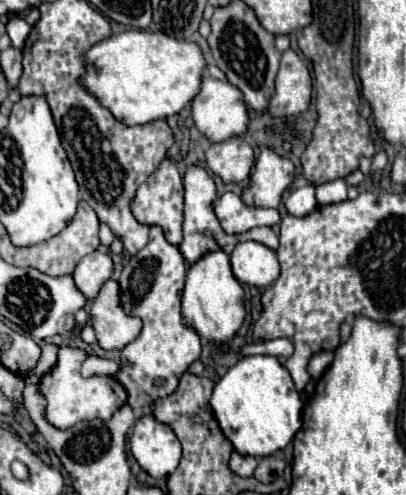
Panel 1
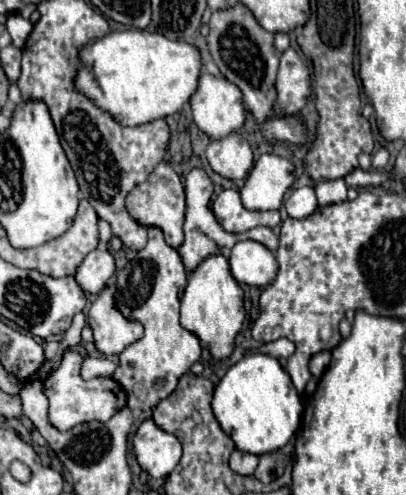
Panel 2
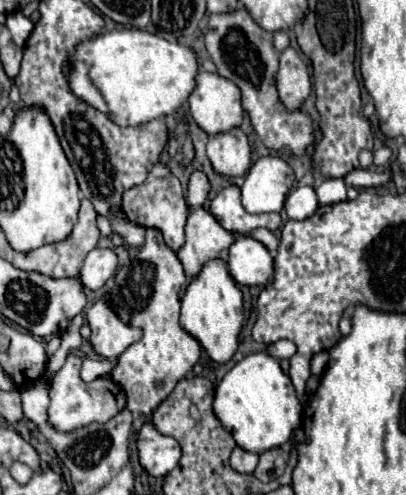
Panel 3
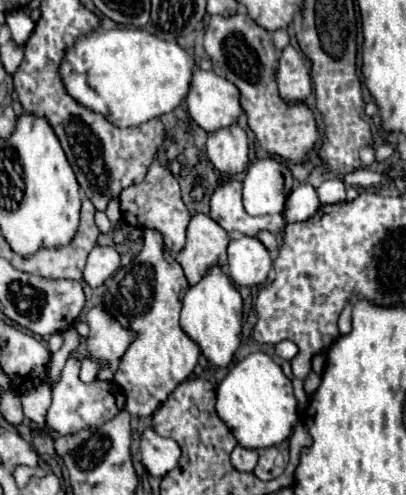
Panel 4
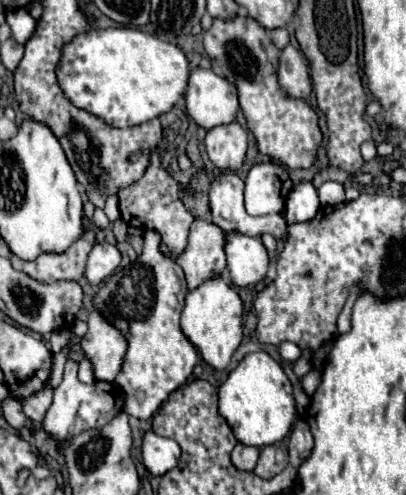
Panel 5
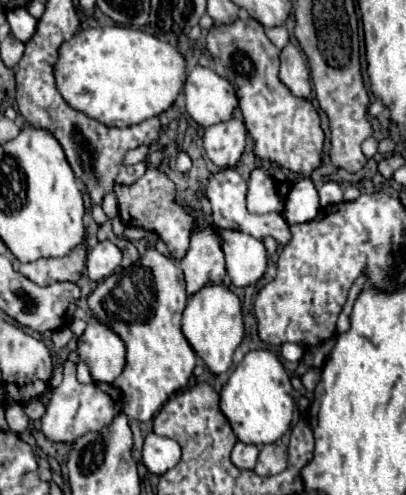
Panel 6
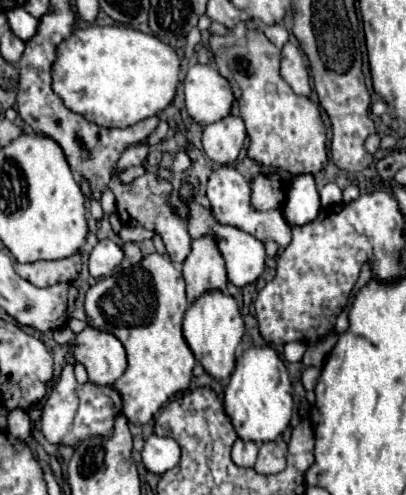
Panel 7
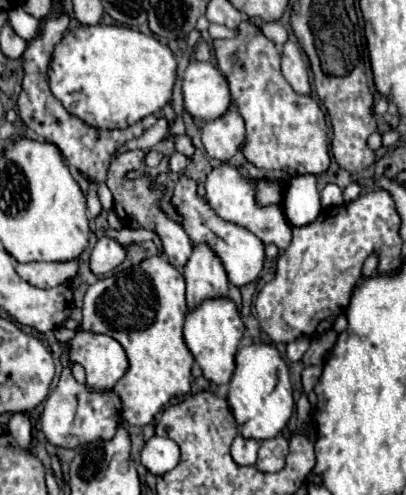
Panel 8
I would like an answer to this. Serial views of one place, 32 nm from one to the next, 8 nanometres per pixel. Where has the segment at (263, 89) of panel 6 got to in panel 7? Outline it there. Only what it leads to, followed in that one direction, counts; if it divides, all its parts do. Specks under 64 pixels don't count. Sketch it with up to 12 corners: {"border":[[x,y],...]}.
{"border":[[254,20],[210,36],[250,138],[248,156],[290,174],[326,166],[310,98],[280,76]]}

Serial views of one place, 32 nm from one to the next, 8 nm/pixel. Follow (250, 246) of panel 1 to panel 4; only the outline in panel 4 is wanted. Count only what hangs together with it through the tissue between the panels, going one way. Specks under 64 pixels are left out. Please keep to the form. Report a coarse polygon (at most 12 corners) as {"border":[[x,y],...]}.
{"border":[[252,236],[228,244],[228,276],[264,284],[272,258]]}

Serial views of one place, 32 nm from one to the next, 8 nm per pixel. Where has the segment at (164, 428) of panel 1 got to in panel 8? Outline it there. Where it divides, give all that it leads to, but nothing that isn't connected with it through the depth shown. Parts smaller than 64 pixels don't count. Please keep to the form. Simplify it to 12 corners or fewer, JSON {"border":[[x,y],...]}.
{"border":[[152,436],[142,464],[156,476],[172,470],[180,448],[172,438]]}

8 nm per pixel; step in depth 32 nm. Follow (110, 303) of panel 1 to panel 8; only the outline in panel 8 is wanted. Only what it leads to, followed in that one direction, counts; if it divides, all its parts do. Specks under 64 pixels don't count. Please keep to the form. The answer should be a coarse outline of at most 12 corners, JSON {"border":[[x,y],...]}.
{"border":[[90,330],[70,340],[86,384],[110,390],[128,370],[120,342]]}

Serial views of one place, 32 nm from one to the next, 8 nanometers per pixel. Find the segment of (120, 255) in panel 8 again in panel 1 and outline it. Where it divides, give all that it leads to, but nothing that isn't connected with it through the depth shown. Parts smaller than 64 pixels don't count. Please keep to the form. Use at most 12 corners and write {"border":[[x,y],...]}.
{"border":[[92,252],[76,264],[74,284],[86,300],[112,276],[112,258]]}

